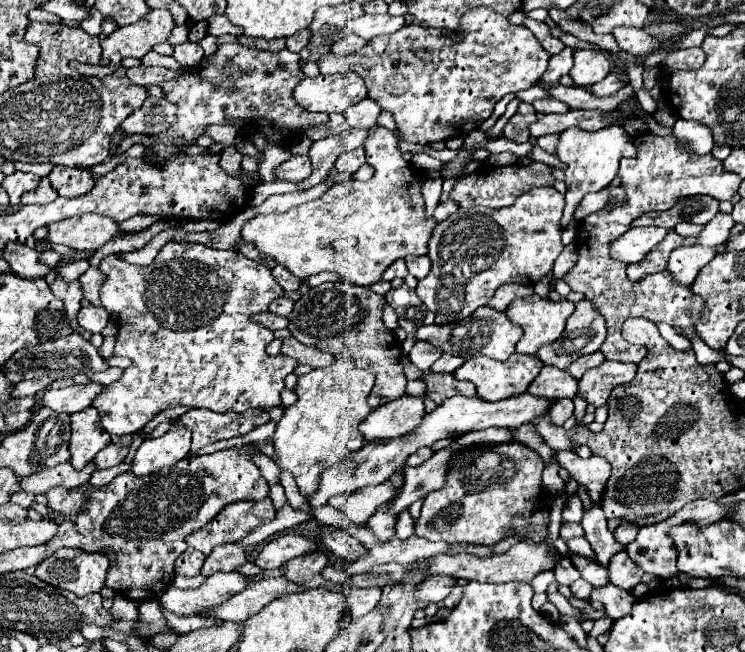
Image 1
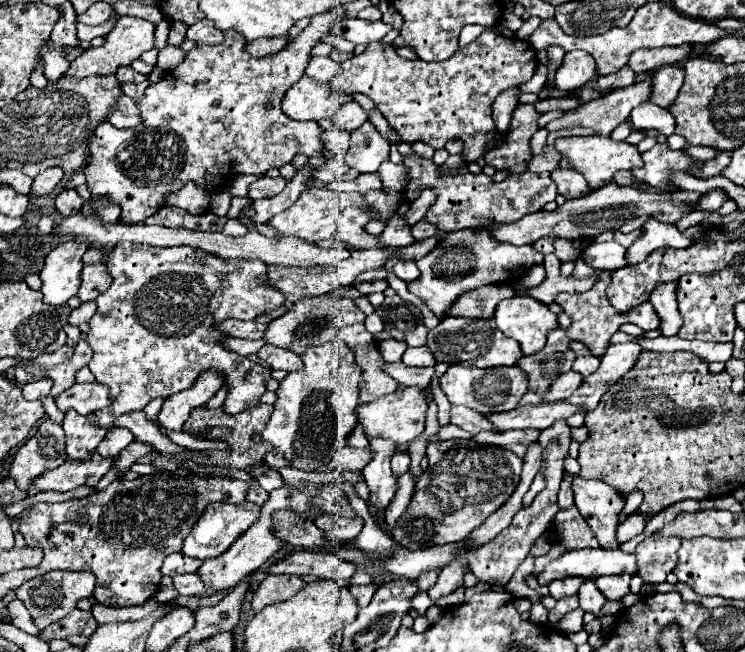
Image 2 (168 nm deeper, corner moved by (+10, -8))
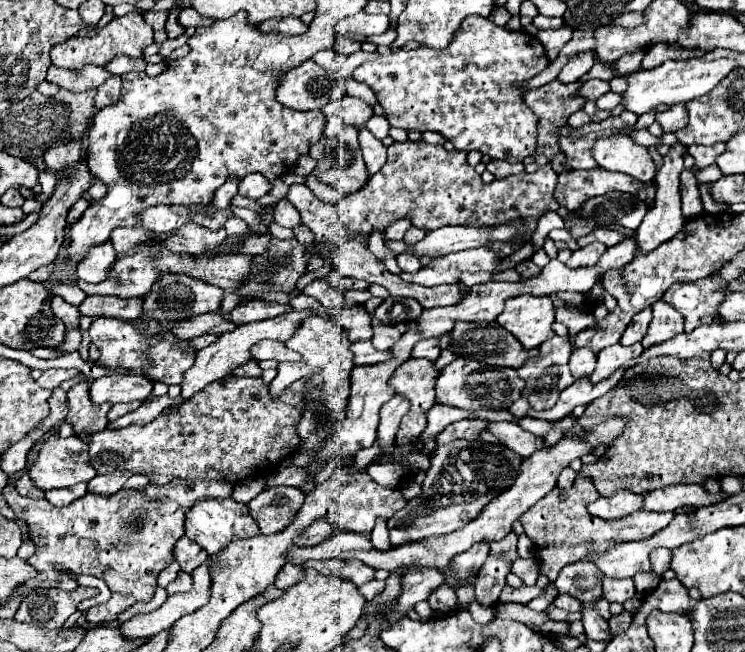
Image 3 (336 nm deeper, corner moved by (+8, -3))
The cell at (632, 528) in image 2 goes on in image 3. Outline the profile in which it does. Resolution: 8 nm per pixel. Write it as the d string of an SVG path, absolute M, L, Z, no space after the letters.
M682 485L682 487L664 487L658 491L650 491L644 499L644 511L656 511L656 513L666 513L666 511L676 511L680 507L708 507L716 505L728 499L724 491L718 495L708 493L700 485Z

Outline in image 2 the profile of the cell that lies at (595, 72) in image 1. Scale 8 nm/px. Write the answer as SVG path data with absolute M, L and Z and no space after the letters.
M574 50L564 56L562 66L556 70L554 88L562 92L572 92L594 80L596 64L588 52Z

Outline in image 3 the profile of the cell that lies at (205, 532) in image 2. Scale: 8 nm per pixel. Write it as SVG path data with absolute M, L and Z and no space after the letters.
M230 497L228 499L202 499L194 503L192 509L186 513L186 537L198 543L202 549L206 549L208 555L218 553L230 541L248 539L258 533L260 533L258 523L250 517L248 507L244 503L236 503Z

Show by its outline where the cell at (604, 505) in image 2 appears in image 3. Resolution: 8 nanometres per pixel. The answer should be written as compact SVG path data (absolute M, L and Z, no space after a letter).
M618 491L612 497L600 497L598 501L590 503L590 513L600 519L622 519L640 511L644 503L642 495L634 495L630 491Z

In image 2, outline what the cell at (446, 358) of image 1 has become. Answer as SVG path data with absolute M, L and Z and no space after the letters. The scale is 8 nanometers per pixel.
M394 362L394 364L386 364L384 370L400 384L404 386L418 386L418 388L428 388L432 378L436 376L434 368L410 368L404 366L402 362Z

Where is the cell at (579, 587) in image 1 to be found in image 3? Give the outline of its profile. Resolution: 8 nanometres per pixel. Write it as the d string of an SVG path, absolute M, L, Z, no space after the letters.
M558 595L556 597L556 601L554 601L554 605L558 607L558 609L564 609L564 611L580 611L580 607L582 607L582 603L578 603L578 599L574 599L574 597L570 597L570 595Z

